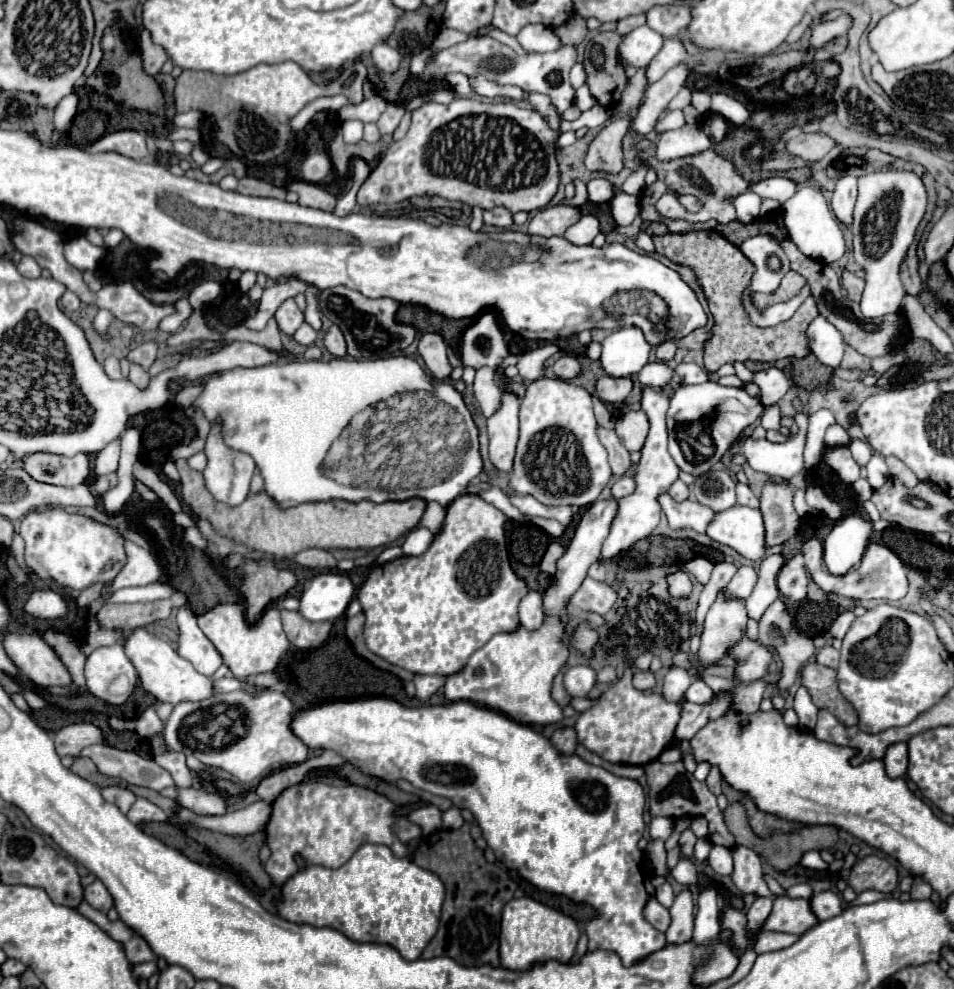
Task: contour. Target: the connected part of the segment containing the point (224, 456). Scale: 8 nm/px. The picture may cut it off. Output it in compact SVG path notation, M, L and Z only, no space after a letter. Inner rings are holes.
M219 426L211 428L205 444L207 468L203 470L205 486L215 500L229 506L241 504L249 494L249 482L255 472L255 462L249 454L225 446Z

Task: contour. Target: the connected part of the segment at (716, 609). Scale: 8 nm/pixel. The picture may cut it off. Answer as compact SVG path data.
M719 594L705 618L705 630L697 652L702 669L715 666L743 638L747 628L747 612L743 600L723 600Z

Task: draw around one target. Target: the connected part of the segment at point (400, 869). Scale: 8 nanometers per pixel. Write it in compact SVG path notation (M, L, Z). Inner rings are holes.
M361 844L357 852L339 868L309 866L291 876L281 892L279 914L295 924L309 924L315 928L333 928L353 942L375 942L393 946L405 960L417 960L429 940L435 936L441 918L441 904L445 900L445 884L435 872L419 868L411 858L397 858L389 846Z

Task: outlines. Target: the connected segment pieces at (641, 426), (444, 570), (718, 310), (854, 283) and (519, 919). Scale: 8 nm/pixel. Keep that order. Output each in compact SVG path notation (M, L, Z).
M643 410L626 412L616 420L615 432L629 452L641 450L649 432L649 422L645 412Z
M465 494L447 508L443 530L435 536L433 544L423 556L401 556L393 562L373 568L369 578L357 592L357 598L367 616L367 648L373 654L385 658L387 662L405 668L413 674L451 676L461 672L469 656L481 646L485 646L495 634L515 632L519 628L517 606L521 598L529 592L529 588L511 570L503 526L503 512L499 512L495 506L487 504L475 494Z
M693 230L685 234L665 234L665 236L653 236L655 252L665 254L673 262L681 262L691 266L701 286L705 288L705 296L709 302L709 308L715 316L715 328L711 340L705 344L705 368L709 374L717 372L723 364L733 362L777 362L783 358L803 358L809 354L807 336L805 330L809 322L819 314L817 302L813 296L809 296L799 310L787 320L771 328L759 328L753 326L749 320L749 314L745 312L741 304L741 294L749 286L751 276L755 272L753 264L741 254L741 250L731 244L727 238L723 238L719 232L713 230Z
M843 270L841 280L843 280L843 286L845 286L849 298L859 302L859 300L861 300L861 294L863 294L863 288L865 288L865 280L859 278L859 276L855 276L855 274L849 272L849 270Z
M513 898L503 908L501 916L501 936L499 936L499 954L501 966L507 970L529 970L535 964L545 964L557 960L561 964L569 962L579 940L579 926L573 918L535 902L533 898Z

